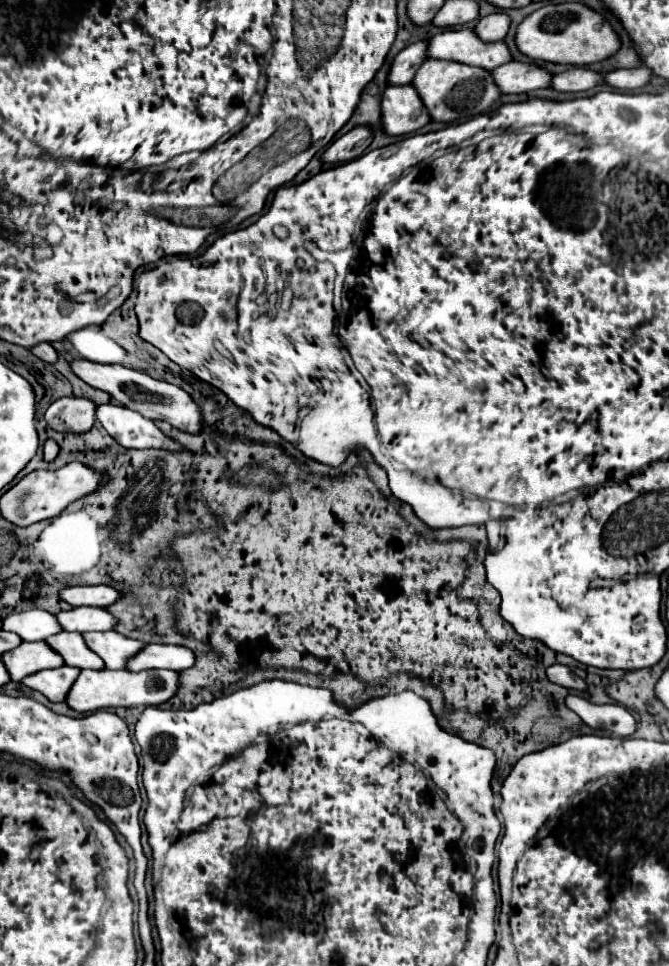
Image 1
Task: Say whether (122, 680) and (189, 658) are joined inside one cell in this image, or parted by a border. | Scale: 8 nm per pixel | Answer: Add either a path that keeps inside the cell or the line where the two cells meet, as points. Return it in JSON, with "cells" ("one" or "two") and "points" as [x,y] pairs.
{"cells":"two","points":[[125,669],[131,670],[135,673],[139,673],[139,671],[148,671],[149,669],[171,670],[179,672]]}

